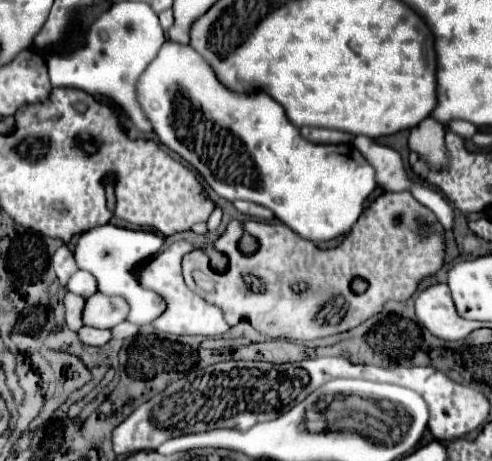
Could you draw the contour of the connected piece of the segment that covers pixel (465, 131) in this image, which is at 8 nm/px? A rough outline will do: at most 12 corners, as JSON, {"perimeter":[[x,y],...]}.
{"perimeter":[[464,120],[448,122],[448,130],[462,138],[472,138],[476,126]]}

